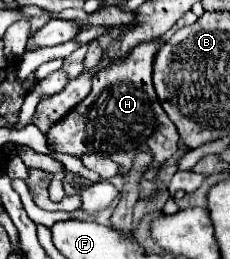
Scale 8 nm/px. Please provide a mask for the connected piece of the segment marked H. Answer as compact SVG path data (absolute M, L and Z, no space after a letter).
M161 40L143 42L129 50L121 62L111 62L105 70L99 70L91 78L91 92L83 102L79 102L61 122L55 122L45 134L47 146L53 152L71 154L81 158L85 154L97 154L101 158L111 158L121 168L129 170L133 166L133 156L147 152L153 156L151 168L163 166L179 146L179 134L153 90L153 58L161 48Z

